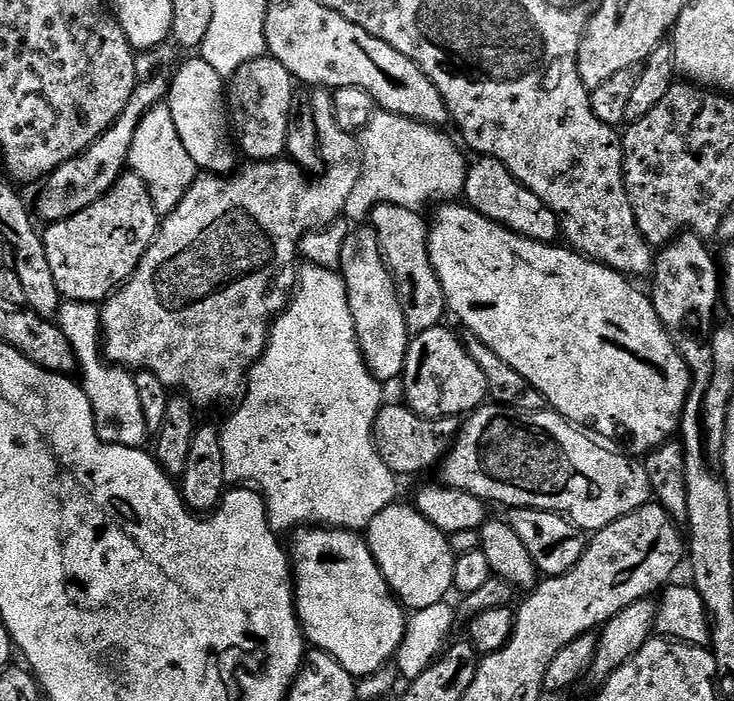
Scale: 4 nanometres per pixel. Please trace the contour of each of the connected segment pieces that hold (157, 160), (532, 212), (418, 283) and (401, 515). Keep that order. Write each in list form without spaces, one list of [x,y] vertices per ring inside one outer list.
[[[167,103],[155,104],[142,118],[138,134],[134,134],[134,146],[130,146],[128,168],[135,176],[142,178],[142,182],[146,182],[146,190],[150,190],[150,198],[158,214],[173,212],[190,190],[198,169],[194,158],[186,154],[182,138],[178,138],[178,129],[174,127],[174,117],[170,114]]]
[[[480,158],[477,161],[468,170],[468,181],[464,187],[467,203],[487,220],[503,224],[510,231],[525,236],[528,240],[555,241],[555,236],[560,232],[560,224],[562,225],[561,217],[550,211],[546,202],[538,198],[538,194],[519,184],[505,164],[491,158]]]
[[[378,204],[370,213],[370,224],[380,240],[380,251],[386,257],[386,263],[397,281],[412,284],[412,301],[407,301],[406,315],[413,329],[435,328],[446,316],[446,301],[442,282],[430,262],[428,253],[429,221],[423,220],[419,211],[411,208],[399,208],[393,204]]]
[[[397,502],[382,510],[382,514],[378,514],[378,518],[374,518],[374,522],[368,524],[366,539],[368,545],[372,547],[372,553],[388,582],[388,587],[392,589],[396,599],[405,609],[415,610],[434,606],[447,597],[444,595],[448,591],[450,593],[453,591],[456,582],[454,570],[458,559],[457,553],[452,553],[453,541],[442,530],[438,530],[434,522],[430,522],[422,513],[417,512],[411,503]]]

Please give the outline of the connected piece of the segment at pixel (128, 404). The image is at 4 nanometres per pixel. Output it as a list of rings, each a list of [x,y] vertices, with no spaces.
[[[70,300],[61,303],[58,323],[62,334],[66,334],[66,338],[70,338],[74,346],[78,376],[86,398],[90,398],[98,438],[114,446],[144,448],[147,440],[148,443],[150,440],[150,429],[142,410],[142,398],[138,394],[136,378],[129,369],[121,368],[106,359],[102,351],[100,314],[101,309],[95,304]]]

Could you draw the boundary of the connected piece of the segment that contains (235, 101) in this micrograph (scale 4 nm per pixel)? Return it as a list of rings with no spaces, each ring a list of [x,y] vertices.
[[[261,54],[257,60],[249,58],[235,70],[226,88],[226,99],[230,127],[239,151],[243,155],[245,152],[252,162],[281,159],[288,147],[288,123],[294,107],[292,95],[297,88],[290,70],[267,54]]]

